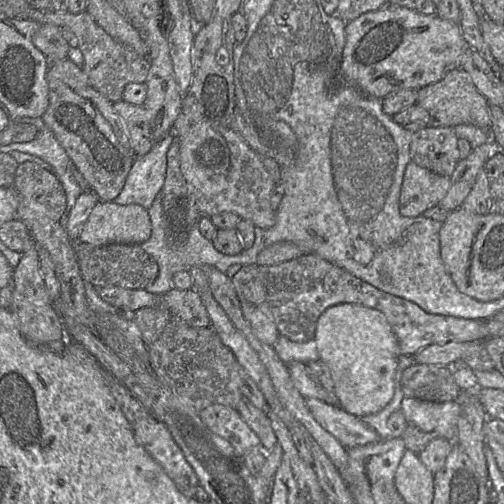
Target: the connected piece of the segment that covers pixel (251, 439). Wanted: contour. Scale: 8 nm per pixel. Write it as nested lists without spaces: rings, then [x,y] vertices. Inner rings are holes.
[[[211,404],[202,409],[198,416],[211,432],[227,441],[239,456],[261,449],[260,438],[237,410],[221,404]]]

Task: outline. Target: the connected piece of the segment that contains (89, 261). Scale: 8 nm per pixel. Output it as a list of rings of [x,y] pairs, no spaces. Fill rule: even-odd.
[[[73,241],[80,272],[85,282],[97,288],[116,286],[125,289],[145,289],[158,274],[155,259],[140,244],[112,242],[103,245]]]

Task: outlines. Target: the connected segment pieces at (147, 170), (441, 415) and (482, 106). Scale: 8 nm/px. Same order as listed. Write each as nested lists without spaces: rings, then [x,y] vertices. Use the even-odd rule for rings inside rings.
[[[171,132],[144,156],[136,156],[119,195],[113,200],[120,205],[139,204],[148,209],[163,187],[167,153],[173,142]]]
[[[403,397],[400,410],[407,424],[424,432],[432,432],[438,428],[456,428],[462,412],[456,401],[429,402],[407,397]]]
[[[451,68],[441,80],[418,89],[416,104],[427,110],[432,127],[471,124],[487,131],[491,128],[489,102],[461,68]]]

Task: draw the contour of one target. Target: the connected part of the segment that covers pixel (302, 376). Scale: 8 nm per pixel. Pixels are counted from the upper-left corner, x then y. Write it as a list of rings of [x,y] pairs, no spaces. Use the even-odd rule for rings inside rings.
[[[292,362],[287,369],[294,386],[304,398],[315,398],[329,405],[340,406],[336,394],[328,393],[305,364]]]

